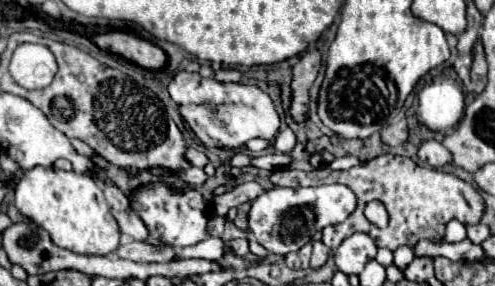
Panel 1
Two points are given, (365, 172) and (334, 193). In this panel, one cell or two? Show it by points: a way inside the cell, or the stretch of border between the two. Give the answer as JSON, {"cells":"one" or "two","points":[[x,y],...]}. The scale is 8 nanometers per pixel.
{"cells":"two","points":[[275,186],[299,189],[317,187],[318,185],[344,184],[353,190],[358,200],[354,212],[344,222],[323,228],[320,234]]}

